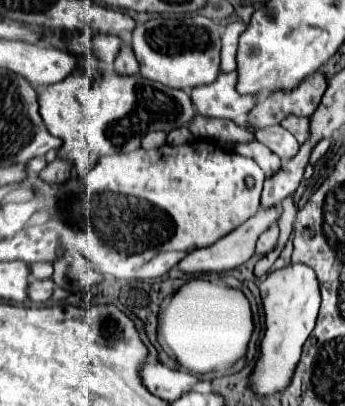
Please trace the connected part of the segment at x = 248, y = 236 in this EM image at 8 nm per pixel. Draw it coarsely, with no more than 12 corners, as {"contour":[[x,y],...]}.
{"contour":[[280,208],[258,210],[212,246],[188,252],[178,270],[226,272],[254,254]]}

